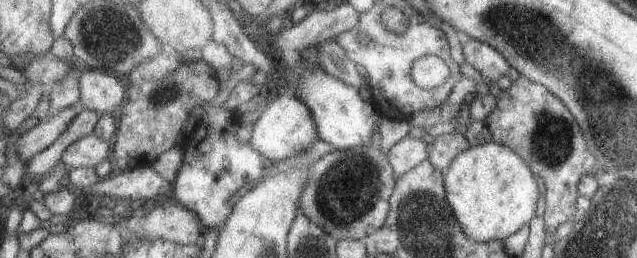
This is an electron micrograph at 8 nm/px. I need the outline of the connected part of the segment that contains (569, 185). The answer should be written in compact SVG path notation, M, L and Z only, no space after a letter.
M520 75L519 78L512 81L512 84L501 91L497 108L482 121L471 121L465 133L466 139L472 146L477 146L486 142L498 142L513 149L529 166L536 176L541 177L546 184L545 201L546 208L543 213L547 233L553 236L556 229L570 221L578 219L580 213L576 210L576 201L578 201L579 183L582 182L584 173L596 174L598 159L590 153L583 128L580 127L578 120L573 113L570 113L568 106L559 97L556 97L547 87L541 83L533 82L526 76Z

